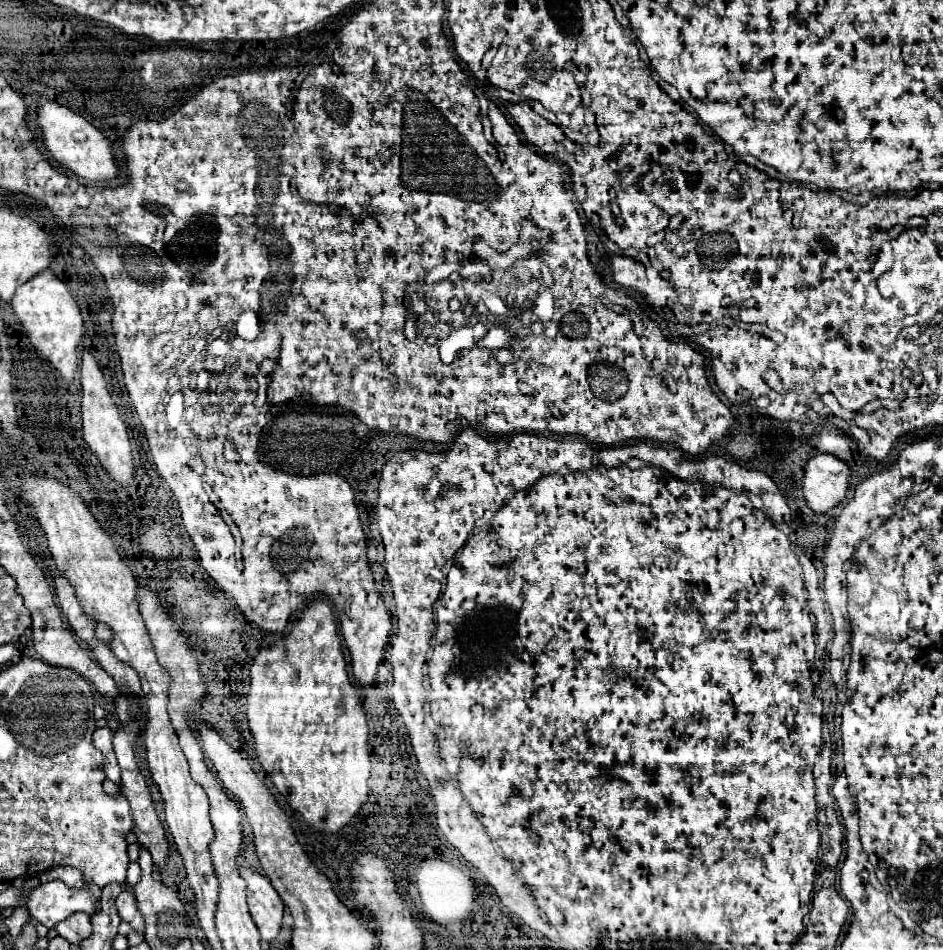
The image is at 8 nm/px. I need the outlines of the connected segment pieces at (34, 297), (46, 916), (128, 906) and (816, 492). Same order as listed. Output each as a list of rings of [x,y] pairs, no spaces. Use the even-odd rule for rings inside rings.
[[[50,268],[42,270],[42,274],[36,274],[34,278],[18,286],[10,304],[26,332],[26,338],[36,348],[36,352],[40,352],[60,372],[62,378],[74,374],[82,352],[84,322],[66,284],[60,278],[56,278],[56,274]]]
[[[52,880],[34,888],[28,898],[28,912],[36,922],[52,928],[70,912],[94,914],[94,902],[98,898],[100,890],[94,884],[88,884],[88,890],[74,890],[68,888],[62,880]]]
[[[130,888],[120,892],[120,896],[116,898],[116,908],[118,908],[120,920],[132,924],[132,928],[136,932],[144,932],[144,918],[142,918],[142,912],[138,910],[136,896],[134,896],[134,892]]]
[[[818,454],[812,458],[804,468],[804,498],[814,512],[828,512],[842,502],[852,472],[848,464],[832,458],[832,454]]]

